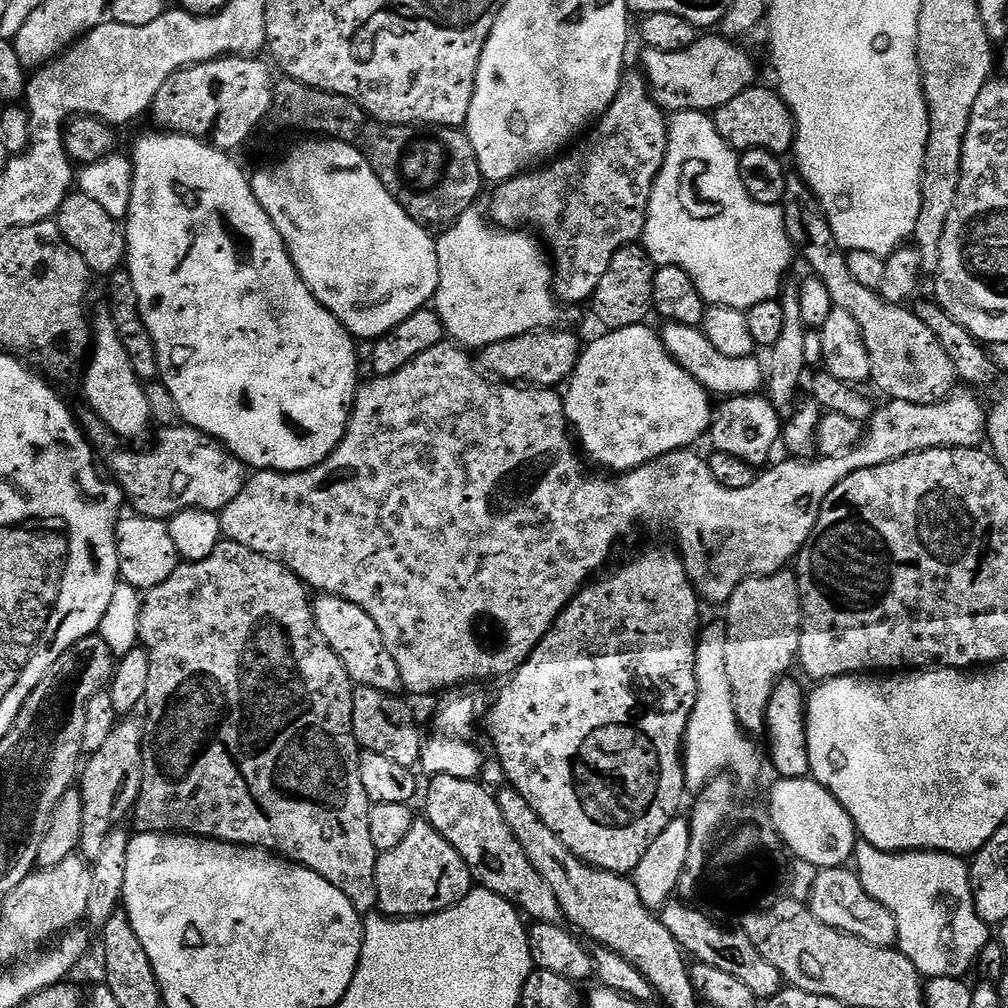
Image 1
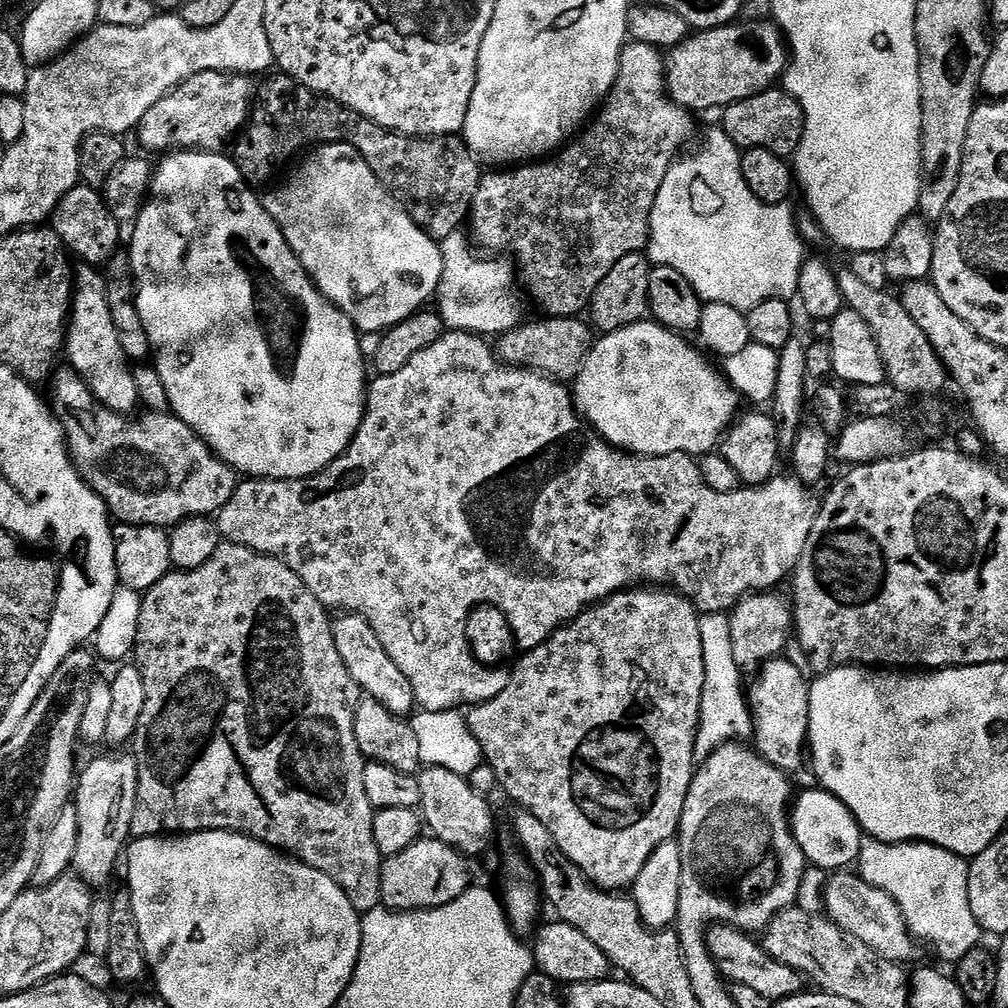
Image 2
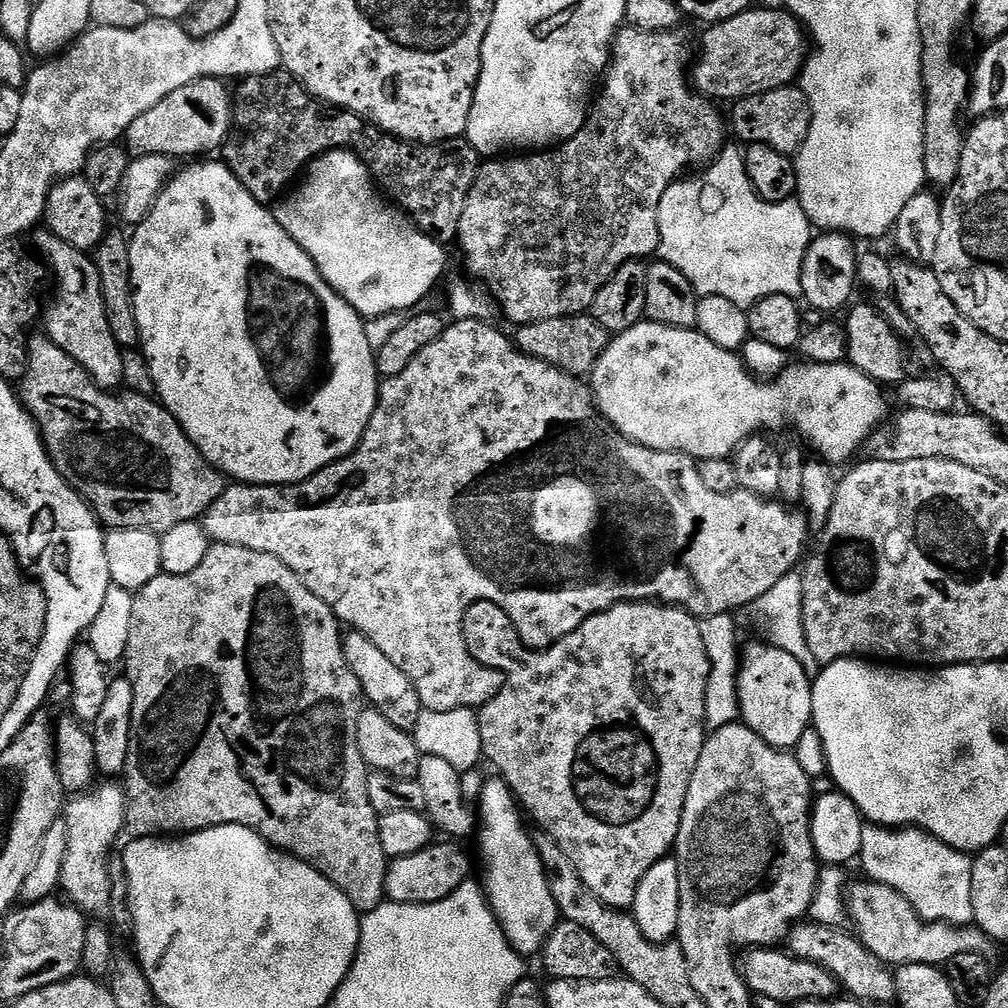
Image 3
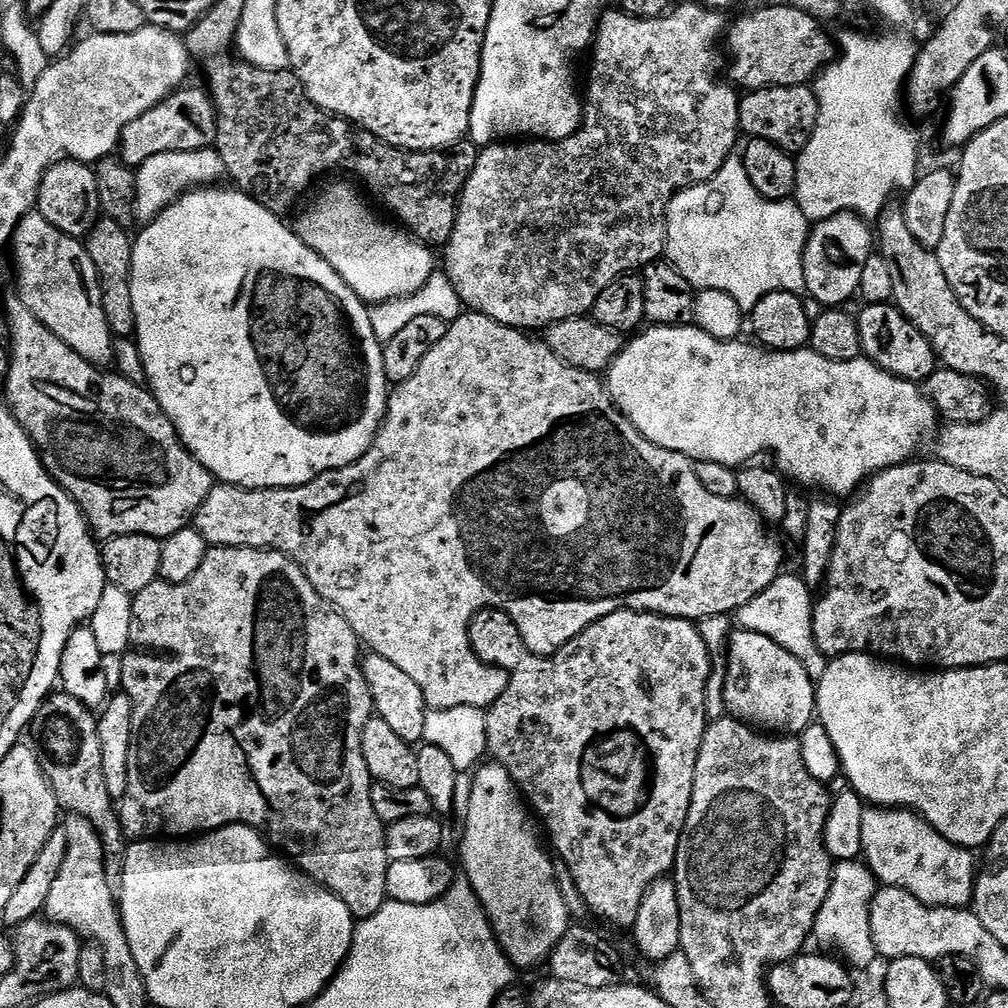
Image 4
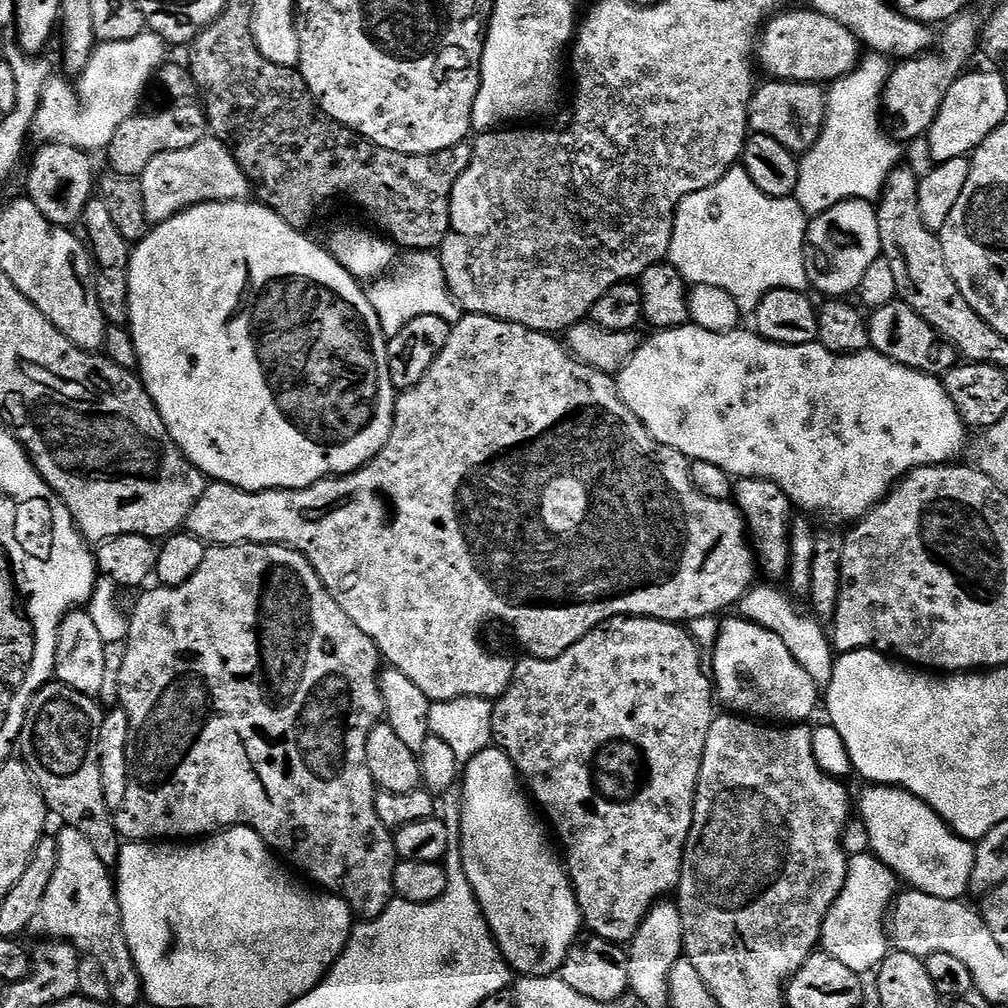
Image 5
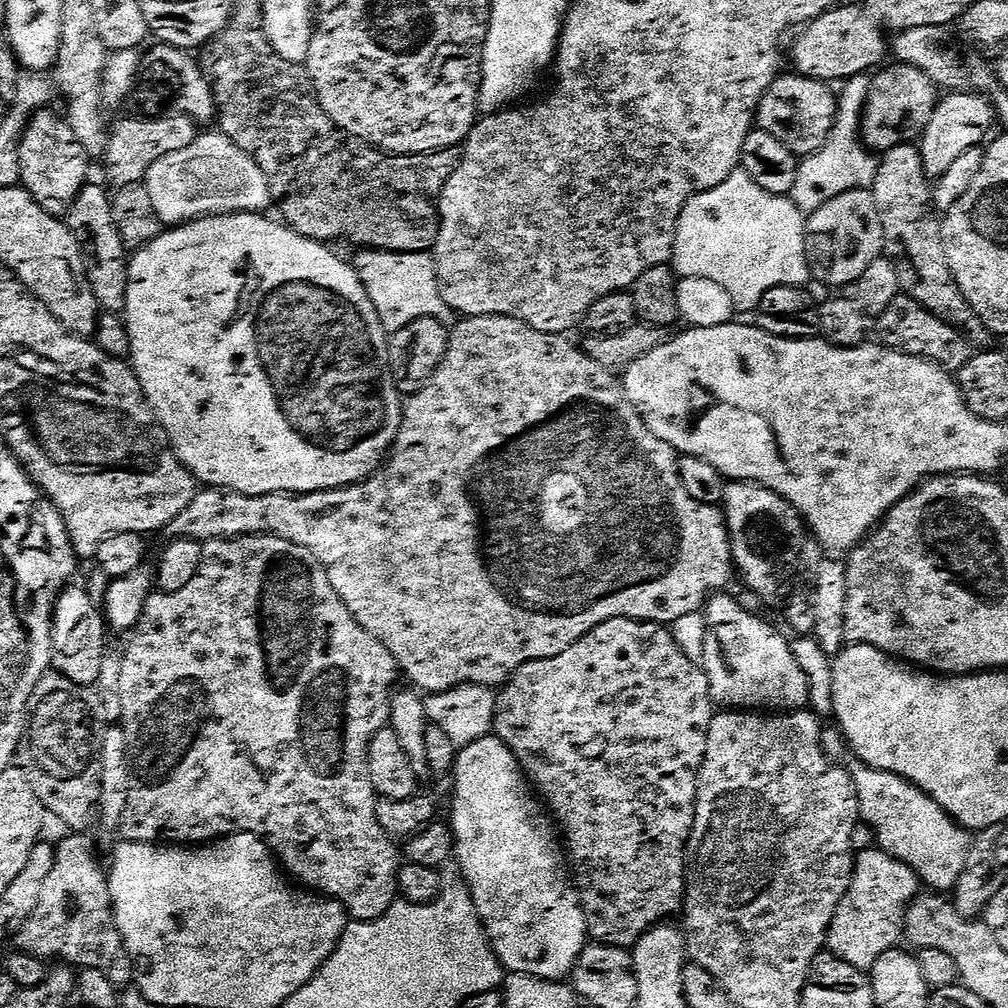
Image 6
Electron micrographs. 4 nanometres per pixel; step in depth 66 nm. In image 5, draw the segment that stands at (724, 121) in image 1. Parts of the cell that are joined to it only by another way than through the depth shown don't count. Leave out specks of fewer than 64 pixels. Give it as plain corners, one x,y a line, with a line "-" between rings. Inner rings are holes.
789,80
764,82
752,95
748,107
748,126
755,134
766,134
774,142
782,142
786,150
797,154
808,152
818,142
828,113
826,92
819,84
803,84
-
768,83
768,84
764,84

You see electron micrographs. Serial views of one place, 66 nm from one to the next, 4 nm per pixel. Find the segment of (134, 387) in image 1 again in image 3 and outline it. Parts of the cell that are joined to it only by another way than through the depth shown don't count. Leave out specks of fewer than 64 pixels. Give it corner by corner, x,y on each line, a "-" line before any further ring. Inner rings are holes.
40,231
35,233
35,236
37,235
35,251
50,269
51,279
52,276
56,279
56,297
53,298
49,308
47,305
42,316
42,324
44,320
45,328
43,331
53,344
66,350
66,354
70,354
74,362
78,362
92,375
92,381
99,388
119,389
124,384
122,370
124,352
114,338
110,330
110,322
106,318
106,306
102,298
96,261
89,253
70,246
70,242
62,242
62,238
58,238
53,232

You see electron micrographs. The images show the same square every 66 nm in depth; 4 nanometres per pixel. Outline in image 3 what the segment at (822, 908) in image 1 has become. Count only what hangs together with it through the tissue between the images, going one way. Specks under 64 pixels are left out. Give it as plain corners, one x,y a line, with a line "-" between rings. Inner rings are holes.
863,882
847,889
846,916
869,952
878,957
881,964
899,966
901,964
947,965
954,954
963,952
987,953
990,947
988,935
975,926
954,924
929,924
890,886

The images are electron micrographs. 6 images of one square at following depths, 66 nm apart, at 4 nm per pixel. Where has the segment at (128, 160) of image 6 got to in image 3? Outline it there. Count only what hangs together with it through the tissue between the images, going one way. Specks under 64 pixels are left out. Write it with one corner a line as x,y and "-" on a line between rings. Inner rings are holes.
209,78
207,80
195,80
182,90
174,90
174,94
166,94
158,106
150,106
146,114
134,118
130,122
126,133
126,147
133,157
137,156
192,156
188,158
204,158
207,152
219,153
224,147
229,132
232,130
232,105
234,103
233,93
223,79

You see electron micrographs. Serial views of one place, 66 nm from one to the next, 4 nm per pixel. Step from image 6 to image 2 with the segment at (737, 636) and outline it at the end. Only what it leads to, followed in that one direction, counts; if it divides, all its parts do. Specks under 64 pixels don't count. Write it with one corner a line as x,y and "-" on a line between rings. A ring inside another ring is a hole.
775,658
763,663
755,673
752,688
750,684
750,707
755,728
754,747
761,756
770,762
770,766
778,766
778,770
795,774
806,764
806,745
808,744
808,719
810,718
810,680
786,658

